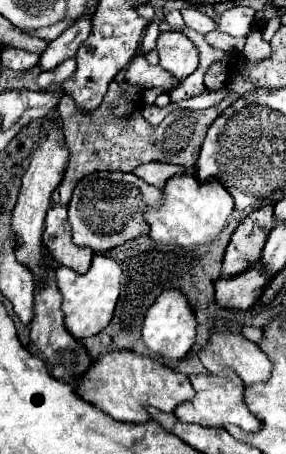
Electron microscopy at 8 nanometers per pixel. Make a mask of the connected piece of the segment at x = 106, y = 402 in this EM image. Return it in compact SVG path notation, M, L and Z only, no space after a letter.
M129 349L123 351L111 351L105 355L99 355L91 363L91 371L85 371L83 379L77 383L77 393L95 403L99 409L109 413L117 421L129 421L129 423L145 423L149 421L149 413L145 405L157 407L161 411L173 411L179 403L193 399L195 389L189 383L189 377L183 373L173 373L157 359L151 359L147 355L137 355Z

